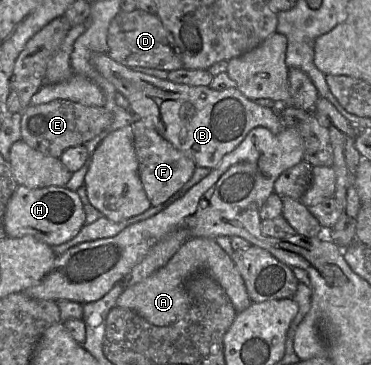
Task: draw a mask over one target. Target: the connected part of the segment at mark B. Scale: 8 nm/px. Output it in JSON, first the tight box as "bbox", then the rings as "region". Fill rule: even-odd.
{"bbox":[90,53,284,169],"region":[[[93,53],[90,62],[115,86],[118,92],[126,97],[136,118],[147,121],[159,135],[190,158],[196,166],[214,169],[223,156],[234,150],[255,127],[264,127],[272,133],[279,133],[284,128],[281,117],[272,108],[257,104],[244,96],[237,88],[214,90],[209,86],[174,83],[168,79],[160,79],[135,71],[116,62],[107,53]]]}

